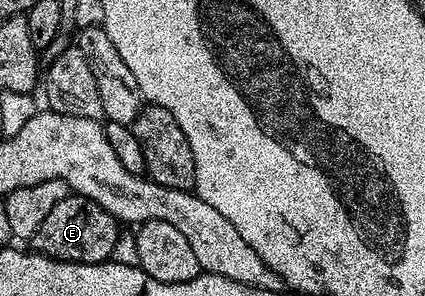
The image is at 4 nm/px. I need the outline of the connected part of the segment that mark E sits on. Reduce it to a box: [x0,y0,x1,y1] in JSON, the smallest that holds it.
[29,192,120,264]

